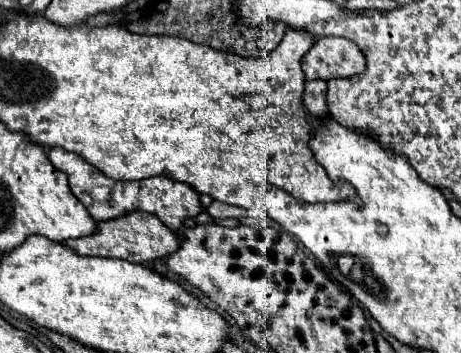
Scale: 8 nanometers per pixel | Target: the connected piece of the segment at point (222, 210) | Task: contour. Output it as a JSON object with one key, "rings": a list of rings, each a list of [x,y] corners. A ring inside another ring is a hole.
{"rings":[[[212,202],[206,212],[212,218],[244,218],[246,216],[246,212],[242,208],[234,208],[234,206],[228,206],[222,202]]]}

